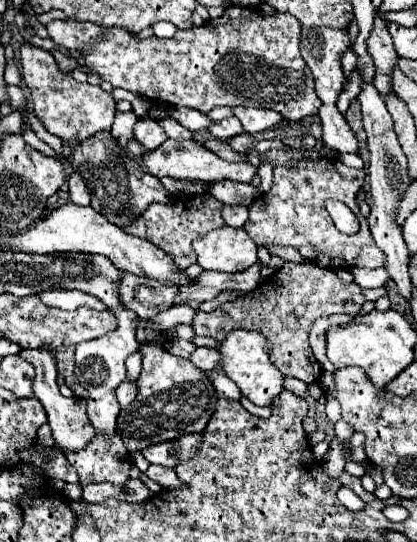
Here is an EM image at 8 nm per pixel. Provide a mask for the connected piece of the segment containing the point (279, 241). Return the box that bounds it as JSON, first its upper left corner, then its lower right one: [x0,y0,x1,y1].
[243,161,385,269]

